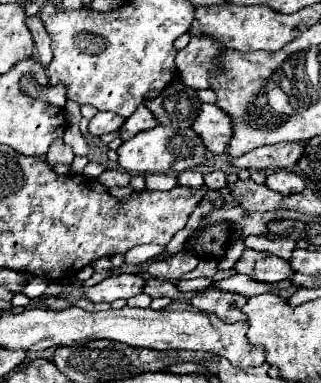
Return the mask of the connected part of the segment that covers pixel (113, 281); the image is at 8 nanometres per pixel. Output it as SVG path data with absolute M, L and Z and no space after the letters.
M112 275L104 279L102 283L96 283L92 287L84 287L84 297L98 303L106 301L112 303L114 299L130 299L142 291L142 285L146 283L140 275Z

